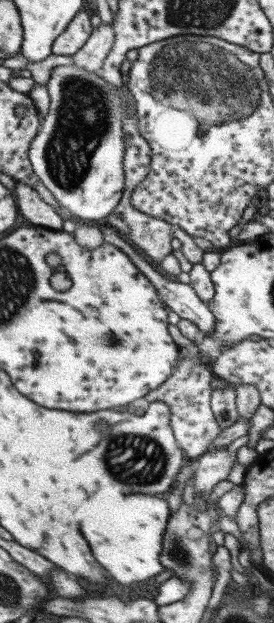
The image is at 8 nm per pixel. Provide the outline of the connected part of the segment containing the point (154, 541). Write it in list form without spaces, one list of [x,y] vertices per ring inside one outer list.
[[[89,495],[87,501],[91,503],[89,507],[93,507],[95,521],[83,527],[81,533],[85,533],[93,557],[99,561],[99,565],[103,565],[109,571],[109,575],[117,583],[139,585],[163,571],[157,559],[161,551],[163,531],[169,519],[169,509],[163,499],[157,499],[157,496],[149,497],[149,495],[123,495],[117,501],[97,503],[93,501],[93,495]]]

